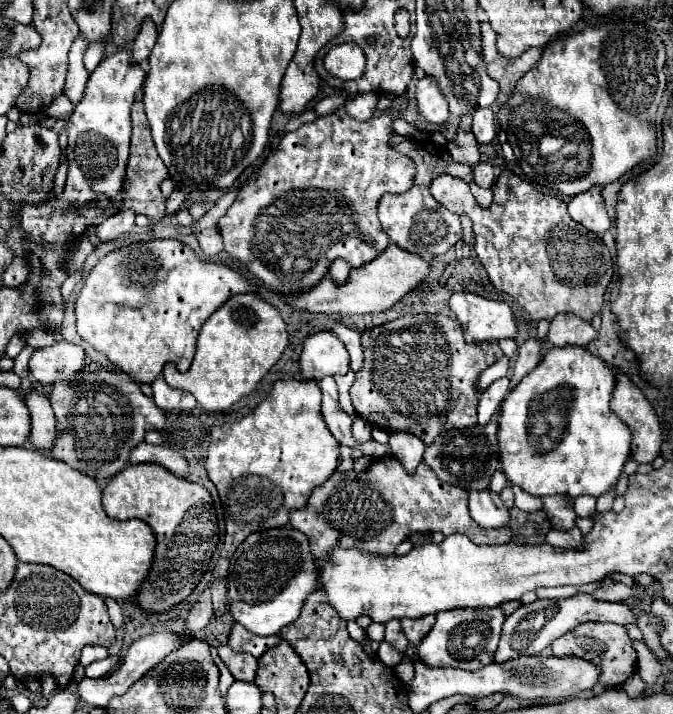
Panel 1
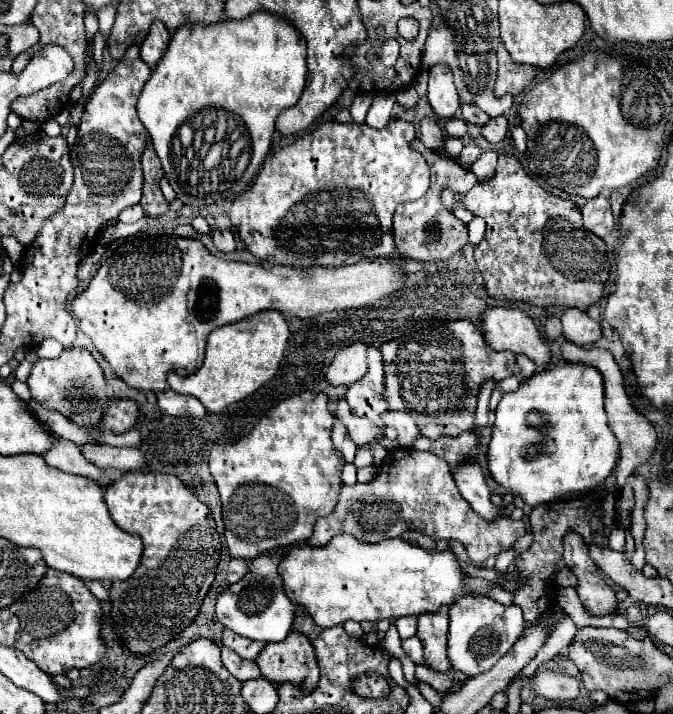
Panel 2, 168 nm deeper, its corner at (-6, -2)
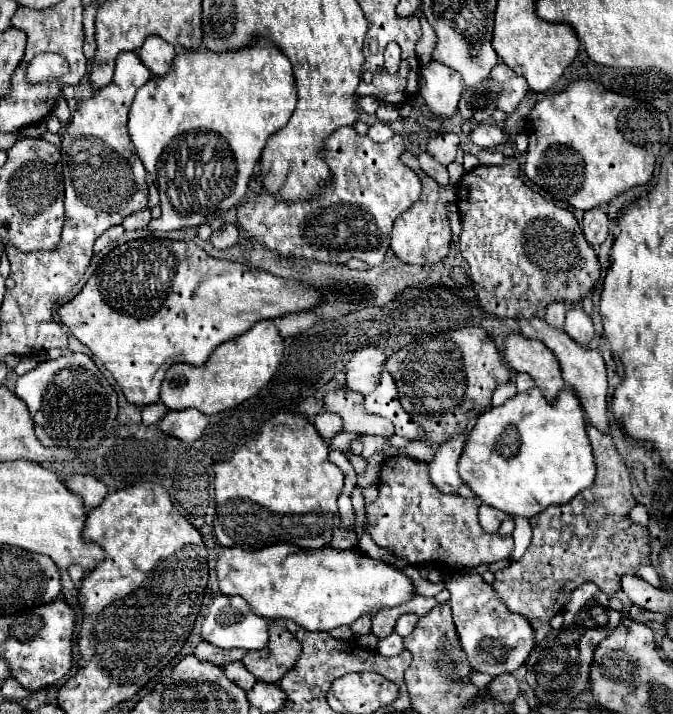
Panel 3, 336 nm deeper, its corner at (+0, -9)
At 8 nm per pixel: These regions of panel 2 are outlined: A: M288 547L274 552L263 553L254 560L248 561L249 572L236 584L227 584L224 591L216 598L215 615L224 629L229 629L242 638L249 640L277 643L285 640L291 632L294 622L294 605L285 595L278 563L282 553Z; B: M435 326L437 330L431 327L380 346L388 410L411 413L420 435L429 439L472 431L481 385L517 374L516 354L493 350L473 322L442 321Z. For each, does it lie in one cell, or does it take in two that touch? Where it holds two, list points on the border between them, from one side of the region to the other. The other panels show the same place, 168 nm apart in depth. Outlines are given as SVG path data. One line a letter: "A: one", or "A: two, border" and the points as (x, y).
A: one
B: one

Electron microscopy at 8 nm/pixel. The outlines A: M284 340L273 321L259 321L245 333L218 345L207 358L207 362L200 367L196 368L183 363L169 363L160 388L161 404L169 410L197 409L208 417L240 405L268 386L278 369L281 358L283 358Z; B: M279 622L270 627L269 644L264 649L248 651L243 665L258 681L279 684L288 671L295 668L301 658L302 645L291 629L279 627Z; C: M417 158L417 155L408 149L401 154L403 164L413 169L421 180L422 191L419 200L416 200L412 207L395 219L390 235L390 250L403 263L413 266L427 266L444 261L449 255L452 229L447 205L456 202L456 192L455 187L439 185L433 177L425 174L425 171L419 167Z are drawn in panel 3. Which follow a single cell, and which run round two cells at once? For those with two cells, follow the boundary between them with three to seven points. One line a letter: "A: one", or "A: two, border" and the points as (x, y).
A: one
B: one
C: one

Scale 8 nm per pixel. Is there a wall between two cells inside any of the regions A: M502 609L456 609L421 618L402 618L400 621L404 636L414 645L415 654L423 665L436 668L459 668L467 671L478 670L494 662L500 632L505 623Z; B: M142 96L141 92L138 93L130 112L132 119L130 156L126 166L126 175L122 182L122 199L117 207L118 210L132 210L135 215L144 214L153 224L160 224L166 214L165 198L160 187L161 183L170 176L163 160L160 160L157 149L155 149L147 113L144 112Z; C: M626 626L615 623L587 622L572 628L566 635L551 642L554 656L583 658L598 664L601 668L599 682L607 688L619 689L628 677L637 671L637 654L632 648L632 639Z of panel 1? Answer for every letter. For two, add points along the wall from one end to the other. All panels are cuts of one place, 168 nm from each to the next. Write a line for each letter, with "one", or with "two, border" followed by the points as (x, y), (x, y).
A: two, border (436, 615), (434, 623), (428, 632), (414, 645)
B: one
C: one

